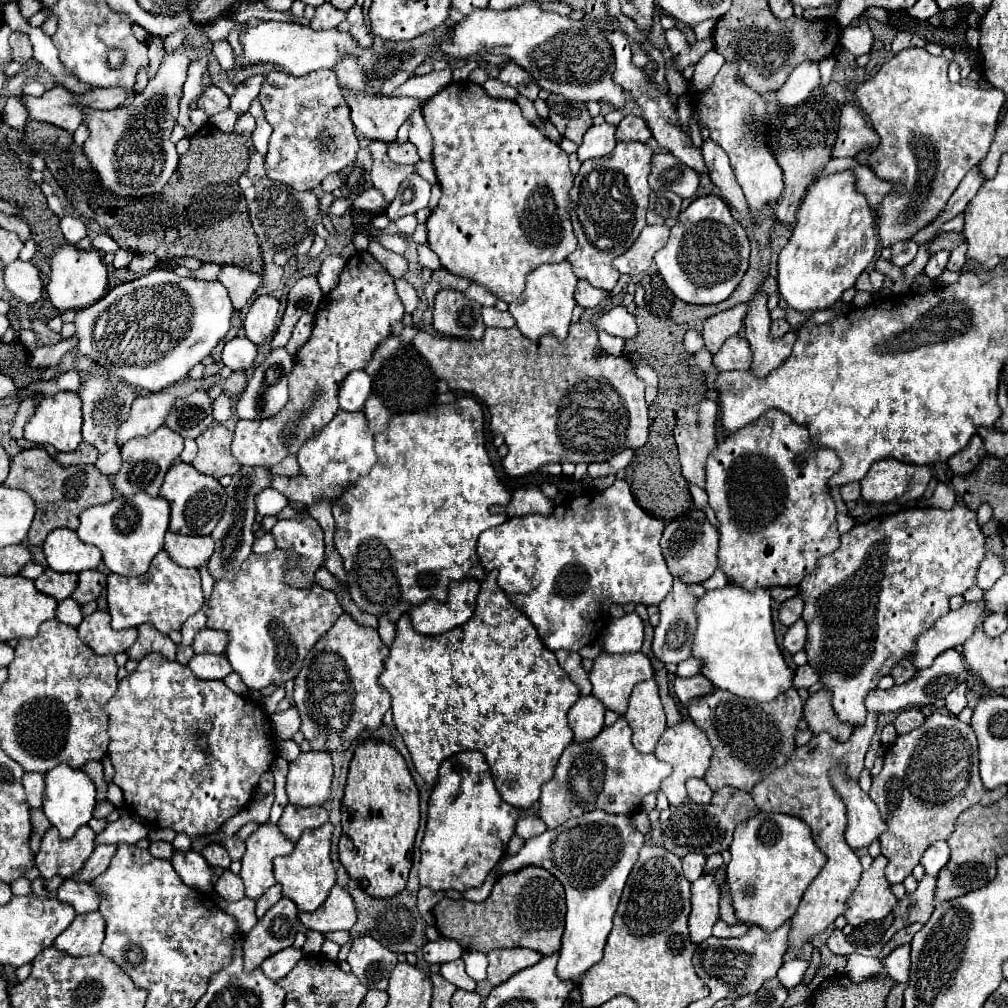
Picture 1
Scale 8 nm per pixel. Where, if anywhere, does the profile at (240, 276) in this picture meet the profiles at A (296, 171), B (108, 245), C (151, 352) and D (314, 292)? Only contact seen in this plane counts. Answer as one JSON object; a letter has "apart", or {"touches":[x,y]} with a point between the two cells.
{"A":"apart","B":"apart","C":{"touches":[227,292]},"D":"apart"}

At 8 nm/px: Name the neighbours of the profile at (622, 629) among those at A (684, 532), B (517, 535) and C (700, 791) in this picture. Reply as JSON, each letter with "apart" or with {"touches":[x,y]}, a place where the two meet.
{"A":"apart","B":{"touches":[605,628]},"C":"apart"}

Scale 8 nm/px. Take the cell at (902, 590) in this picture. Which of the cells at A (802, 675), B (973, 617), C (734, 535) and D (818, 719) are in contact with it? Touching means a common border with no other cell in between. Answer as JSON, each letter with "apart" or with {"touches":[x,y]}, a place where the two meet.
{"A":{"touches":[816,669]},"B":{"touches":[927,629]},"C":{"touches":[818,561]},"D":{"touches":[834,709]}}

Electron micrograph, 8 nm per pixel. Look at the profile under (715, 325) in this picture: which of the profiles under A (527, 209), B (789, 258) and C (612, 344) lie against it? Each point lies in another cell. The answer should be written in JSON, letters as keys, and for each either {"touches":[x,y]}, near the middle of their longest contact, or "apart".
{"A":"apart","B":"apart","C":"apart"}

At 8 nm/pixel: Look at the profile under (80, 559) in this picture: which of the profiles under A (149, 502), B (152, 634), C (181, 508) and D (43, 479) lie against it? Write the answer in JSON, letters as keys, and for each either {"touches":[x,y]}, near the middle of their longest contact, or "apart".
{"A":{"touches":[90,544]},"B":"apart","C":"apart","D":{"touches":[55,529]}}

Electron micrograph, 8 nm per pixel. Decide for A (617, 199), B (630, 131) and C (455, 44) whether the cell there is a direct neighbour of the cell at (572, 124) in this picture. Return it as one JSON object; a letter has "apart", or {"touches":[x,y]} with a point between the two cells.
{"A":"apart","B":"apart","C":{"touches":[569,98]}}

